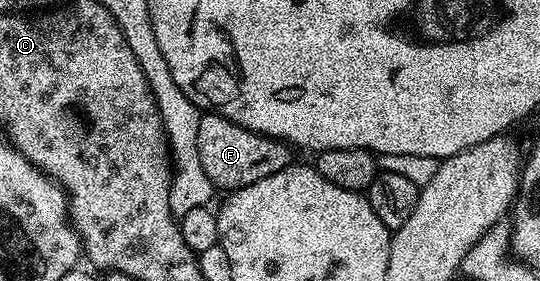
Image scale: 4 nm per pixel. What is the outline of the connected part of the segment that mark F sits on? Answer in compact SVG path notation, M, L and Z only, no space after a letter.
M206 111L202 115L197 145L199 162L203 170L207 170L207 178L211 178L218 189L225 188L224 190L251 186L251 182L259 182L259 178L279 174L279 170L295 160L294 149L286 141L252 132L217 112Z

